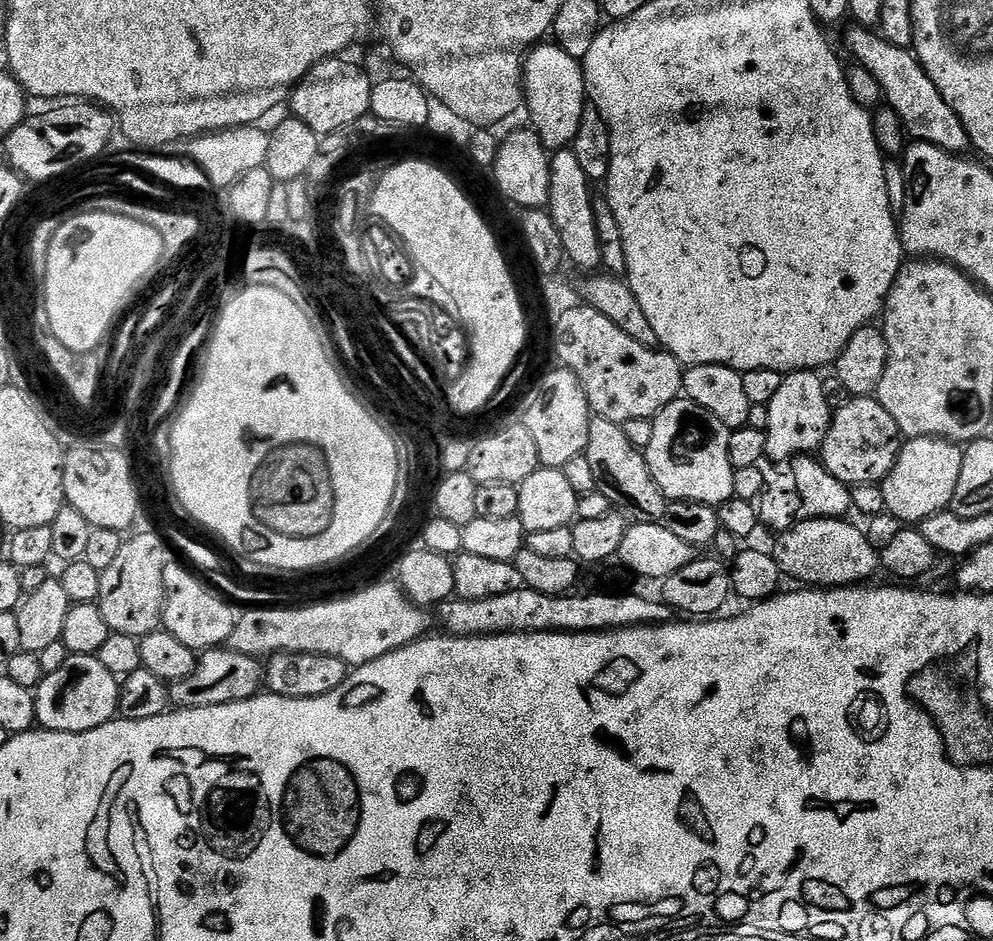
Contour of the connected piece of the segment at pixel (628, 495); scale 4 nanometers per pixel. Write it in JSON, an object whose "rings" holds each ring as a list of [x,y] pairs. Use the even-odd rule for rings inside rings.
{"rings":[[[593,415],[590,422],[590,438],[586,442],[584,455],[594,470],[598,492],[609,499],[621,513],[636,512],[640,522],[663,521],[669,506],[669,499],[662,494],[658,482],[650,474],[648,459],[641,449],[634,447],[622,424],[615,424],[606,418]]]}

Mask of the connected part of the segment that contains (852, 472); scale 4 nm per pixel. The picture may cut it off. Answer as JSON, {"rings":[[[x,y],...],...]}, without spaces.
{"rings":[[[858,396],[844,400],[833,411],[828,433],[823,446],[818,450],[818,456],[826,470],[846,485],[880,484],[890,474],[901,447],[902,437],[898,426],[894,418],[886,414],[880,401],[872,396]]]}

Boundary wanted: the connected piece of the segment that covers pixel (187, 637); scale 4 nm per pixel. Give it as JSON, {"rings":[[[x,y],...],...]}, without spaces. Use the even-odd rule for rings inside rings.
{"rings":[[[168,563],[164,571],[163,631],[174,634],[178,642],[190,646],[199,654],[227,645],[230,634],[234,634],[237,619],[237,609],[227,600],[218,598],[218,594],[206,590],[203,579],[191,567]]]}

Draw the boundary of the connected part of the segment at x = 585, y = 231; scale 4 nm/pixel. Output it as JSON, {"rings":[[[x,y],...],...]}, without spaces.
{"rings":[[[556,150],[551,153],[550,159],[552,161],[550,166],[550,198],[546,205],[546,211],[551,216],[554,226],[558,226],[558,238],[562,238],[564,255],[569,261],[573,260],[580,268],[599,269],[601,267],[600,243],[598,242],[598,226],[594,214],[593,185],[588,179],[586,170],[582,170],[582,166],[578,163],[578,154],[574,154],[571,150]]]}

